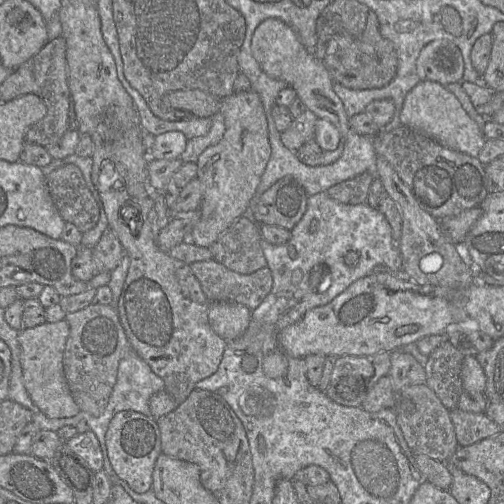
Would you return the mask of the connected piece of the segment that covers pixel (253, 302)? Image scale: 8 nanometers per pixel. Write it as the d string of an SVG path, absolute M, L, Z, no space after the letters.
M213 259L189 266L210 302L242 304L253 311L272 289L273 276L267 266L248 275L234 272Z

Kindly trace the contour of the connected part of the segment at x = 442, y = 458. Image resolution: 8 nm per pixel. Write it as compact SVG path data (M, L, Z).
M426 383L403 388L398 399L409 399L415 404L412 414L397 414L397 422L413 455L426 455L440 462L447 462L459 447L455 428L448 410Z

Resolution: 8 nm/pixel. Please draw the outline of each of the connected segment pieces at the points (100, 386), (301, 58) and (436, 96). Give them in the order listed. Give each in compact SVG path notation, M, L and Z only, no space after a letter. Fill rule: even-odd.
M92 303L89 306L66 314L69 336L63 355L64 376L70 393L81 411L99 417L105 411L117 380L121 359L133 348L113 305Z
M268 18L262 21L256 28L251 43L251 51L261 69L270 77L282 80L295 90L297 97L304 103L306 109L312 111L317 118L330 121L340 132L341 138L347 137L349 132L349 120L341 99L333 90L333 83L329 72L324 65L303 46L295 31L277 18Z
M421 80L406 95L400 114L402 125L410 127L452 150L477 157L486 138L478 124L467 114L457 97L445 86Z

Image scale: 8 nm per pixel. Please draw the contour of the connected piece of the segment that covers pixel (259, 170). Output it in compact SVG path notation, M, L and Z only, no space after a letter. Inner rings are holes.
M234 92L222 100L220 112L224 117L224 135L219 143L205 149L197 161L197 178L203 185L201 217L189 236L193 244L206 248L248 212L271 155L268 122L256 92Z

